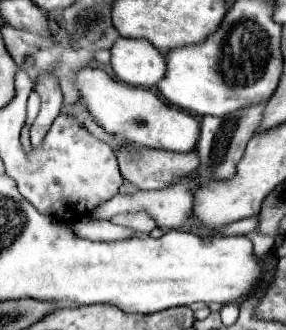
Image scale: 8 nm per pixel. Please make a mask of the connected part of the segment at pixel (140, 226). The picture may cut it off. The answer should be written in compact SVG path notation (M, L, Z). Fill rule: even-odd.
M147 211L115 215L115 217L111 217L111 223L115 223L115 225L123 225L123 227L131 227L131 229L135 229L135 231L141 233L141 235L145 235L145 233L149 233L151 229L157 227L155 219L153 219Z

